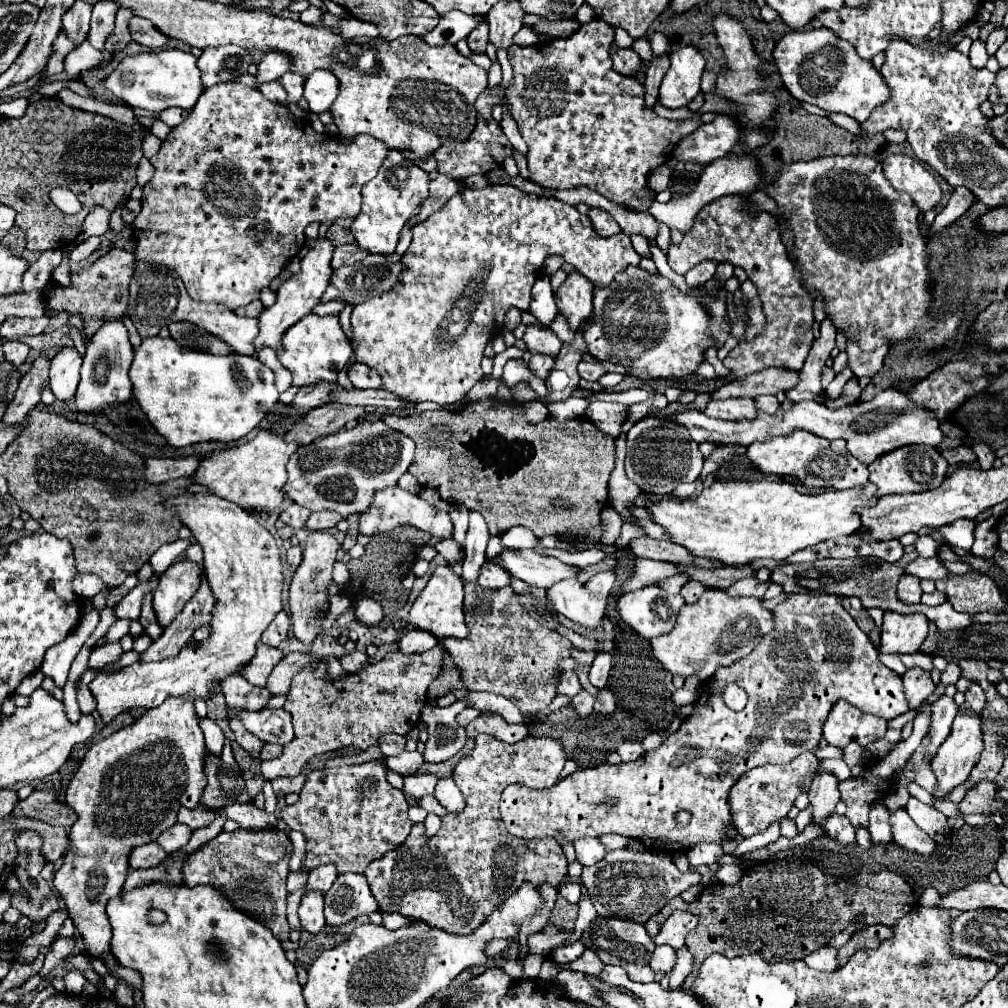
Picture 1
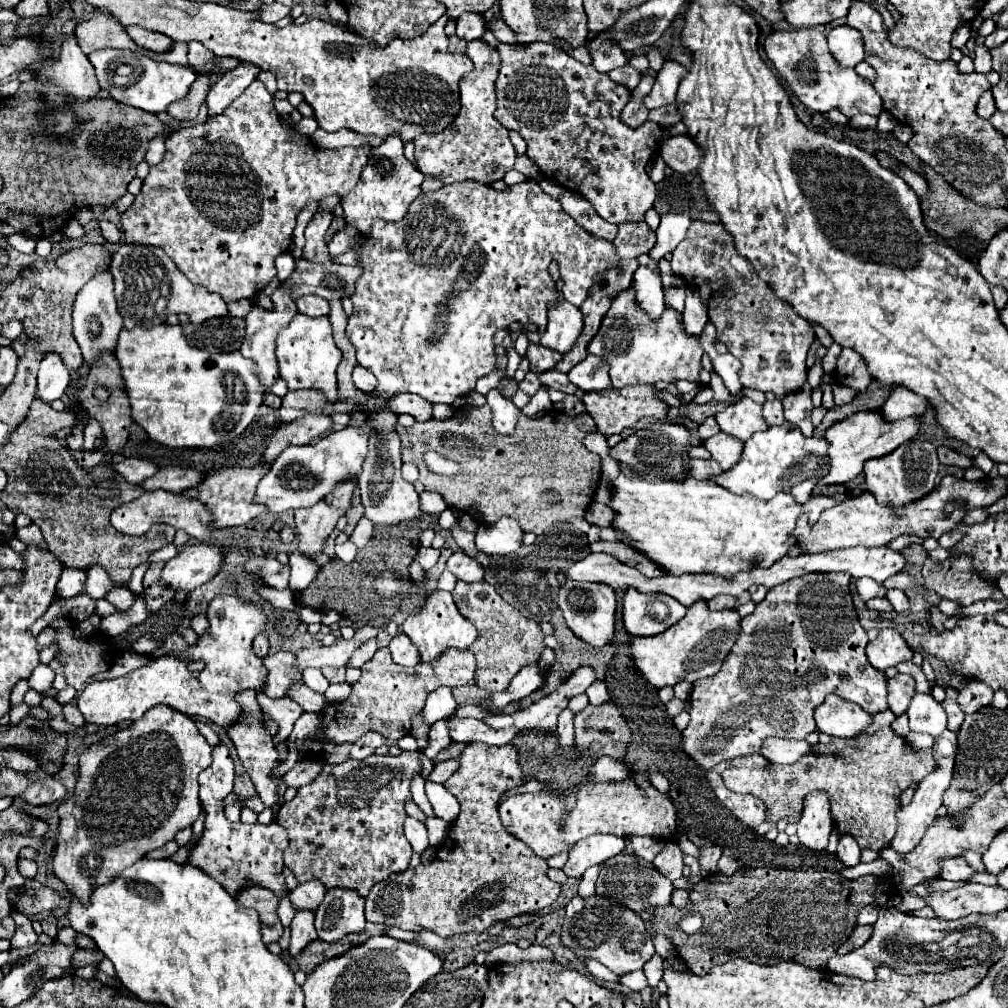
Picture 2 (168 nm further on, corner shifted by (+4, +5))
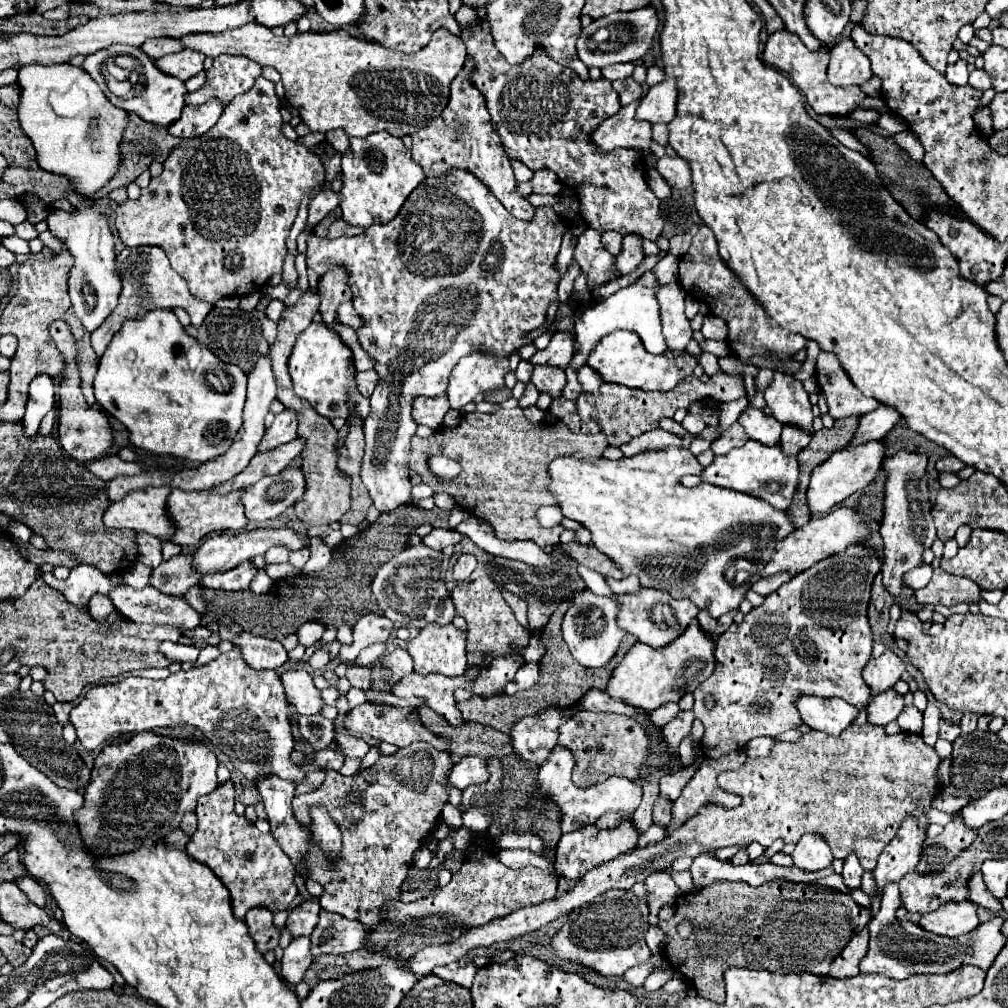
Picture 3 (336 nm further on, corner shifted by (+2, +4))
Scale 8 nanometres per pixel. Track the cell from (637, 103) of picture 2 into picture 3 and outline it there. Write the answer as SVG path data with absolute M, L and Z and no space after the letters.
M639 100L623 106L615 116L599 124L599 128L591 134L591 140L603 152L611 152L613 148L647 150L651 144L651 124L635 120L637 106L639 106Z

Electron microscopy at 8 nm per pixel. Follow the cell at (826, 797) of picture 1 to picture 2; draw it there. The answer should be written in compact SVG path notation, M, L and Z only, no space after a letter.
M823 793L811 795L803 807L801 821L797 823L797 837L801 845L809 851L825 851L831 829L833 823L827 807L827 797Z

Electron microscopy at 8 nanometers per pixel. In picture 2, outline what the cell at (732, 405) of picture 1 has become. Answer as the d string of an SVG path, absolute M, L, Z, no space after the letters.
M743 397L741 401L729 405L725 411L717 413L715 419L723 433L727 433L735 439L747 441L753 433L769 429L769 425L765 423L765 419L761 415L761 409L763 407L759 403Z

